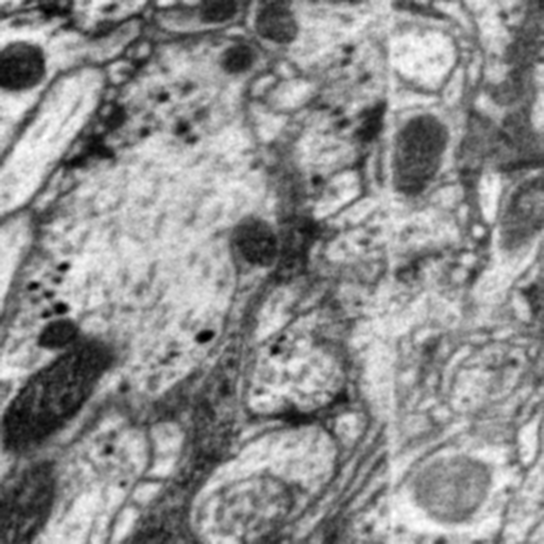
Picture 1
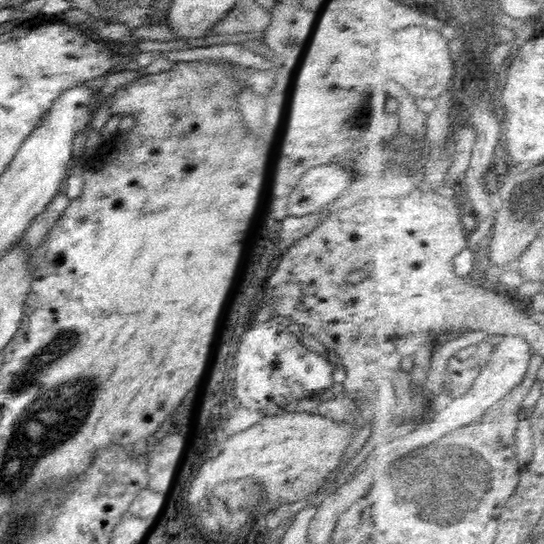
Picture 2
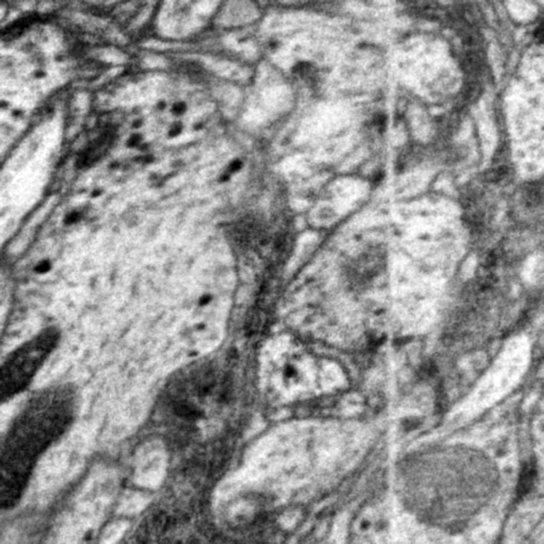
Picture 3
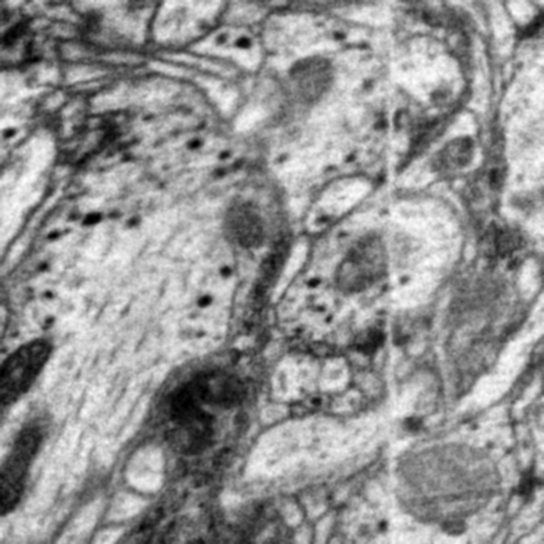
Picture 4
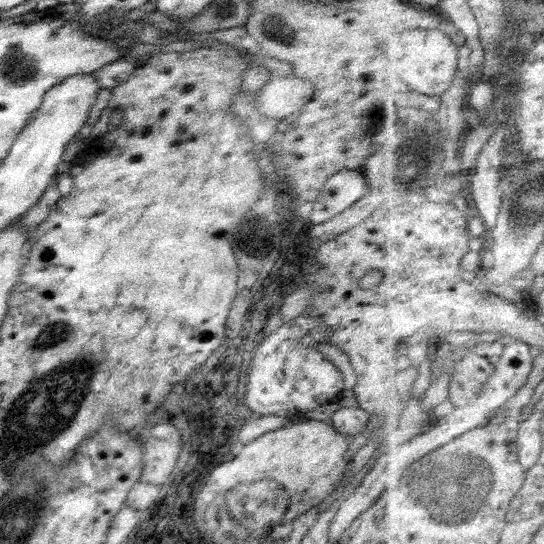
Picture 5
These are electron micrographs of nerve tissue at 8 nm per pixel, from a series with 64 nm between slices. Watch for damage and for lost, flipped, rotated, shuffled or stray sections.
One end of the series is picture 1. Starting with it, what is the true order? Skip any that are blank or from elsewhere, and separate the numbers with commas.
1, 5, 2, 3, 4

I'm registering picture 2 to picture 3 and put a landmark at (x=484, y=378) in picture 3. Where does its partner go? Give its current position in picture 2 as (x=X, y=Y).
(x=480, y=376)

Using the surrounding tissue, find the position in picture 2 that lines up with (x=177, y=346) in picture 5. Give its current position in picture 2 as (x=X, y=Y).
(x=194, y=353)

